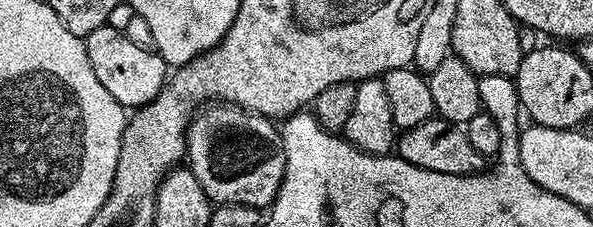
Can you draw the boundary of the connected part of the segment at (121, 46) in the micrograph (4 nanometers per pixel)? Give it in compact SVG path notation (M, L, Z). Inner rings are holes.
M106 23L92 34L84 37L88 50L88 62L92 62L92 70L96 78L120 102L120 106L127 110L143 108L160 94L160 90L168 79L168 65L153 47L145 43L137 44L130 36L125 36L118 28L113 28L113 23Z

